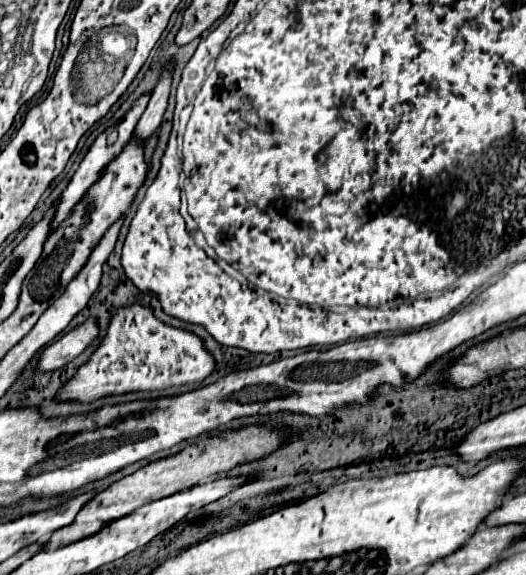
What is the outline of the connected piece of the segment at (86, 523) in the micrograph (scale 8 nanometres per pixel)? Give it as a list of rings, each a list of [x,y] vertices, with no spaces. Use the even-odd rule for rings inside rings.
[[[249,426],[249,428],[243,428],[239,432],[225,432],[221,436],[207,438],[207,440],[203,440],[199,444],[191,444],[191,446],[187,446],[185,450],[181,450],[175,456],[149,462],[145,468],[139,468],[137,472],[113,482],[111,486],[107,486],[99,494],[95,494],[87,502],[87,506],[83,506],[79,510],[79,514],[75,516],[75,520],[71,524],[67,524],[67,526],[63,526],[63,528],[59,528],[59,530],[55,530],[51,534],[51,538],[41,546],[41,550],[43,552],[51,552],[51,550],[63,548],[67,544],[73,544],[73,542],[77,542],[77,540],[81,540],[85,536],[95,534],[97,530],[101,530],[103,526],[107,526],[115,518],[127,516],[133,510],[137,510],[137,508],[141,508],[141,506],[145,506],[145,504],[149,504],[153,500],[159,500],[159,498],[165,498],[169,494],[175,494],[179,490],[203,484],[209,476],[215,476],[219,472],[231,470],[233,466],[237,466],[241,462],[257,460],[257,458],[277,450],[281,446],[281,442],[285,440],[285,436],[287,436],[287,430],[275,432],[275,430],[267,430],[263,426]]]

